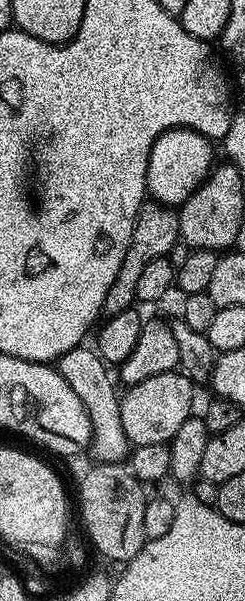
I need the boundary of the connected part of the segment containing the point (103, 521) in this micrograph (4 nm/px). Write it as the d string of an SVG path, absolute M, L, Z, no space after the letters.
M125 465L92 466L78 486L78 506L82 509L82 522L86 525L85 537L89 545L93 549L95 546L104 557L119 564L131 562L148 541L144 536L147 495L142 494L143 483L131 476Z

